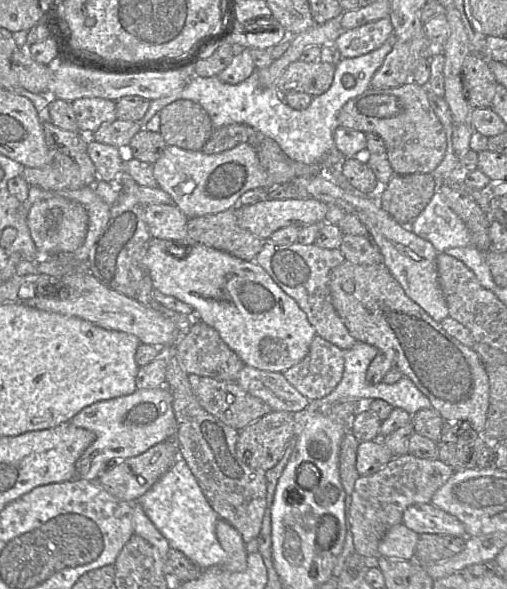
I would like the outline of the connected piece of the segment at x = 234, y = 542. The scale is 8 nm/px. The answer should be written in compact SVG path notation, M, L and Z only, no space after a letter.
M218 519L216 537L227 554L227 561L222 567L230 572L242 572L246 569L247 550L240 533L228 522Z

